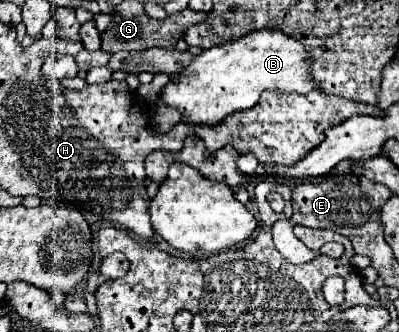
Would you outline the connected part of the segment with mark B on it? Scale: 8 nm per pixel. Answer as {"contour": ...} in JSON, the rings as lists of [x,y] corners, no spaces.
{"contour":[[[251,31],[245,37],[201,51],[161,89],[159,99],[175,107],[191,125],[215,127],[235,111],[251,109],[261,91],[309,93],[317,85],[309,73],[309,55],[299,41],[281,31]]]}

